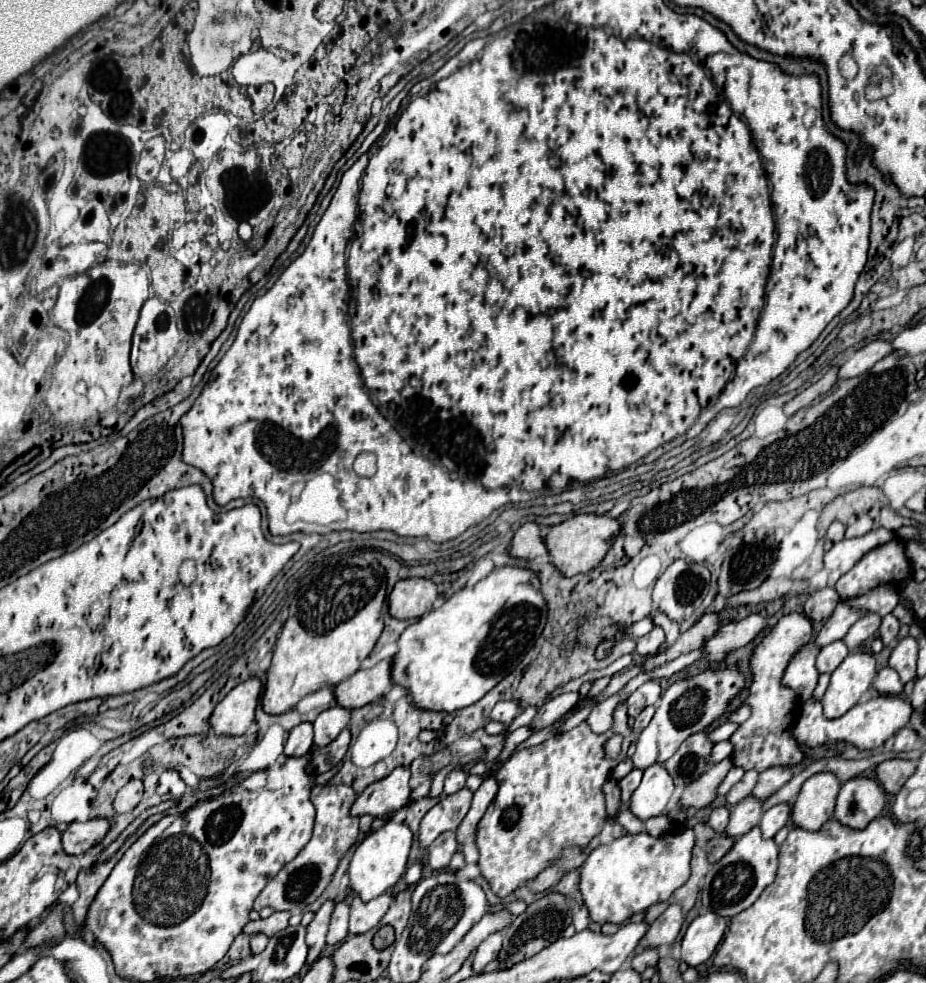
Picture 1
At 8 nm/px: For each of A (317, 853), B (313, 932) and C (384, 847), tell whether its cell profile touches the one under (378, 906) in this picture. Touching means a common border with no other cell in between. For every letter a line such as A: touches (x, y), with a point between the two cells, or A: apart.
A: apart
B: apart
C: touches (369, 900)

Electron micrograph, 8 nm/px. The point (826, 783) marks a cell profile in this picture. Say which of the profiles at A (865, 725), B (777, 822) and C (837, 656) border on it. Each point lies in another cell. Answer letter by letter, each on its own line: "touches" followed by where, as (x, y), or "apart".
A: apart
B: touches (790, 812)
C: apart

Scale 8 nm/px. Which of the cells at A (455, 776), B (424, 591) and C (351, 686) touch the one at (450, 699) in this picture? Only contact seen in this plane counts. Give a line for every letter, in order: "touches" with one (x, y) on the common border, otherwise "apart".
A: apart
B: touches (428, 611)
C: touches (389, 672)

